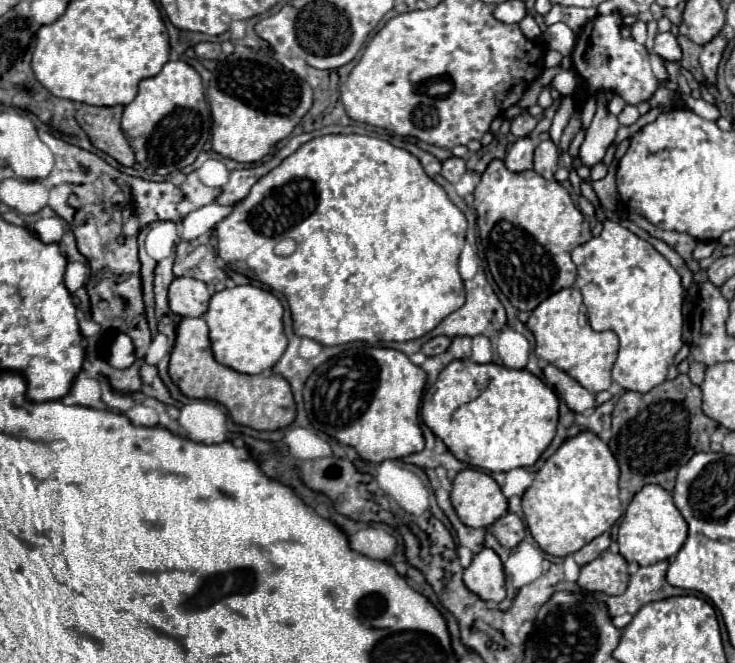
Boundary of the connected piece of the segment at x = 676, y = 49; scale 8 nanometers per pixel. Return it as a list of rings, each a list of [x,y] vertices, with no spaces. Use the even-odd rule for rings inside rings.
[[[658,33],[654,39],[654,53],[666,61],[678,61],[682,57],[680,45],[672,33]]]

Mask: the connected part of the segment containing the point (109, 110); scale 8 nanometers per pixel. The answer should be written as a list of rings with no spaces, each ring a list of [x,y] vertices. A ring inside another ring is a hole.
[[[80,105],[76,111],[78,125],[86,131],[92,145],[108,155],[112,155],[118,163],[132,167],[134,165],[134,151],[130,149],[122,129],[120,129],[120,117],[124,107],[92,107],[92,105]]]

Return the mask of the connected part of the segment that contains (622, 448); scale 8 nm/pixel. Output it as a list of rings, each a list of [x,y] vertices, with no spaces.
[[[678,375],[674,381],[664,381],[648,393],[626,391],[612,413],[612,433],[616,439],[616,459],[620,465],[620,487],[628,489],[630,495],[638,493],[644,485],[656,483],[666,491],[674,489],[678,469],[688,463],[688,459],[698,451],[710,451],[710,435],[716,431],[716,421],[706,417],[702,411],[702,393],[700,387],[694,385],[688,375]]]

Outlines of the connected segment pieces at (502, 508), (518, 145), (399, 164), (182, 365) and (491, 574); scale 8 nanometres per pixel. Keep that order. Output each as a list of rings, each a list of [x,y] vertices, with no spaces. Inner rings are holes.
[[[464,469],[452,481],[452,505],[468,527],[488,527],[508,513],[508,499],[500,485],[478,469]]]
[[[522,137],[510,147],[504,163],[510,171],[526,171],[532,169],[534,165],[532,159],[534,159],[534,141],[530,137]]]
[[[328,134],[322,137],[314,137],[312,141],[304,143],[296,153],[286,157],[276,169],[272,169],[268,175],[264,175],[250,191],[250,195],[226,217],[222,219],[214,235],[218,239],[218,257],[230,267],[232,271],[238,271],[250,279],[256,279],[272,289],[278,289],[286,295],[292,311],[294,321],[294,333],[298,337],[314,339],[322,345],[342,345],[342,343],[354,343],[354,341],[410,341],[424,337],[430,333],[448,313],[454,313],[464,305],[464,281],[458,275],[458,257],[464,247],[464,235],[466,235],[466,217],[464,213],[448,199],[446,191],[424,173],[424,167],[420,161],[406,149],[394,147],[392,143],[376,137],[360,134]],[[282,239],[294,239],[296,251],[288,257],[278,257],[274,253],[274,247]]]
[[[184,317],[180,321],[176,329],[176,343],[170,357],[170,377],[186,397],[212,399],[222,403],[230,411],[234,423],[240,425],[276,431],[288,427],[296,419],[296,403],[288,381],[284,381],[284,377],[276,377],[276,373],[246,375],[226,365],[220,365],[214,359],[208,337],[208,325],[202,317]]]
[[[484,547],[464,569],[464,583],[480,599],[500,603],[506,597],[506,583],[500,557],[492,549]]]

